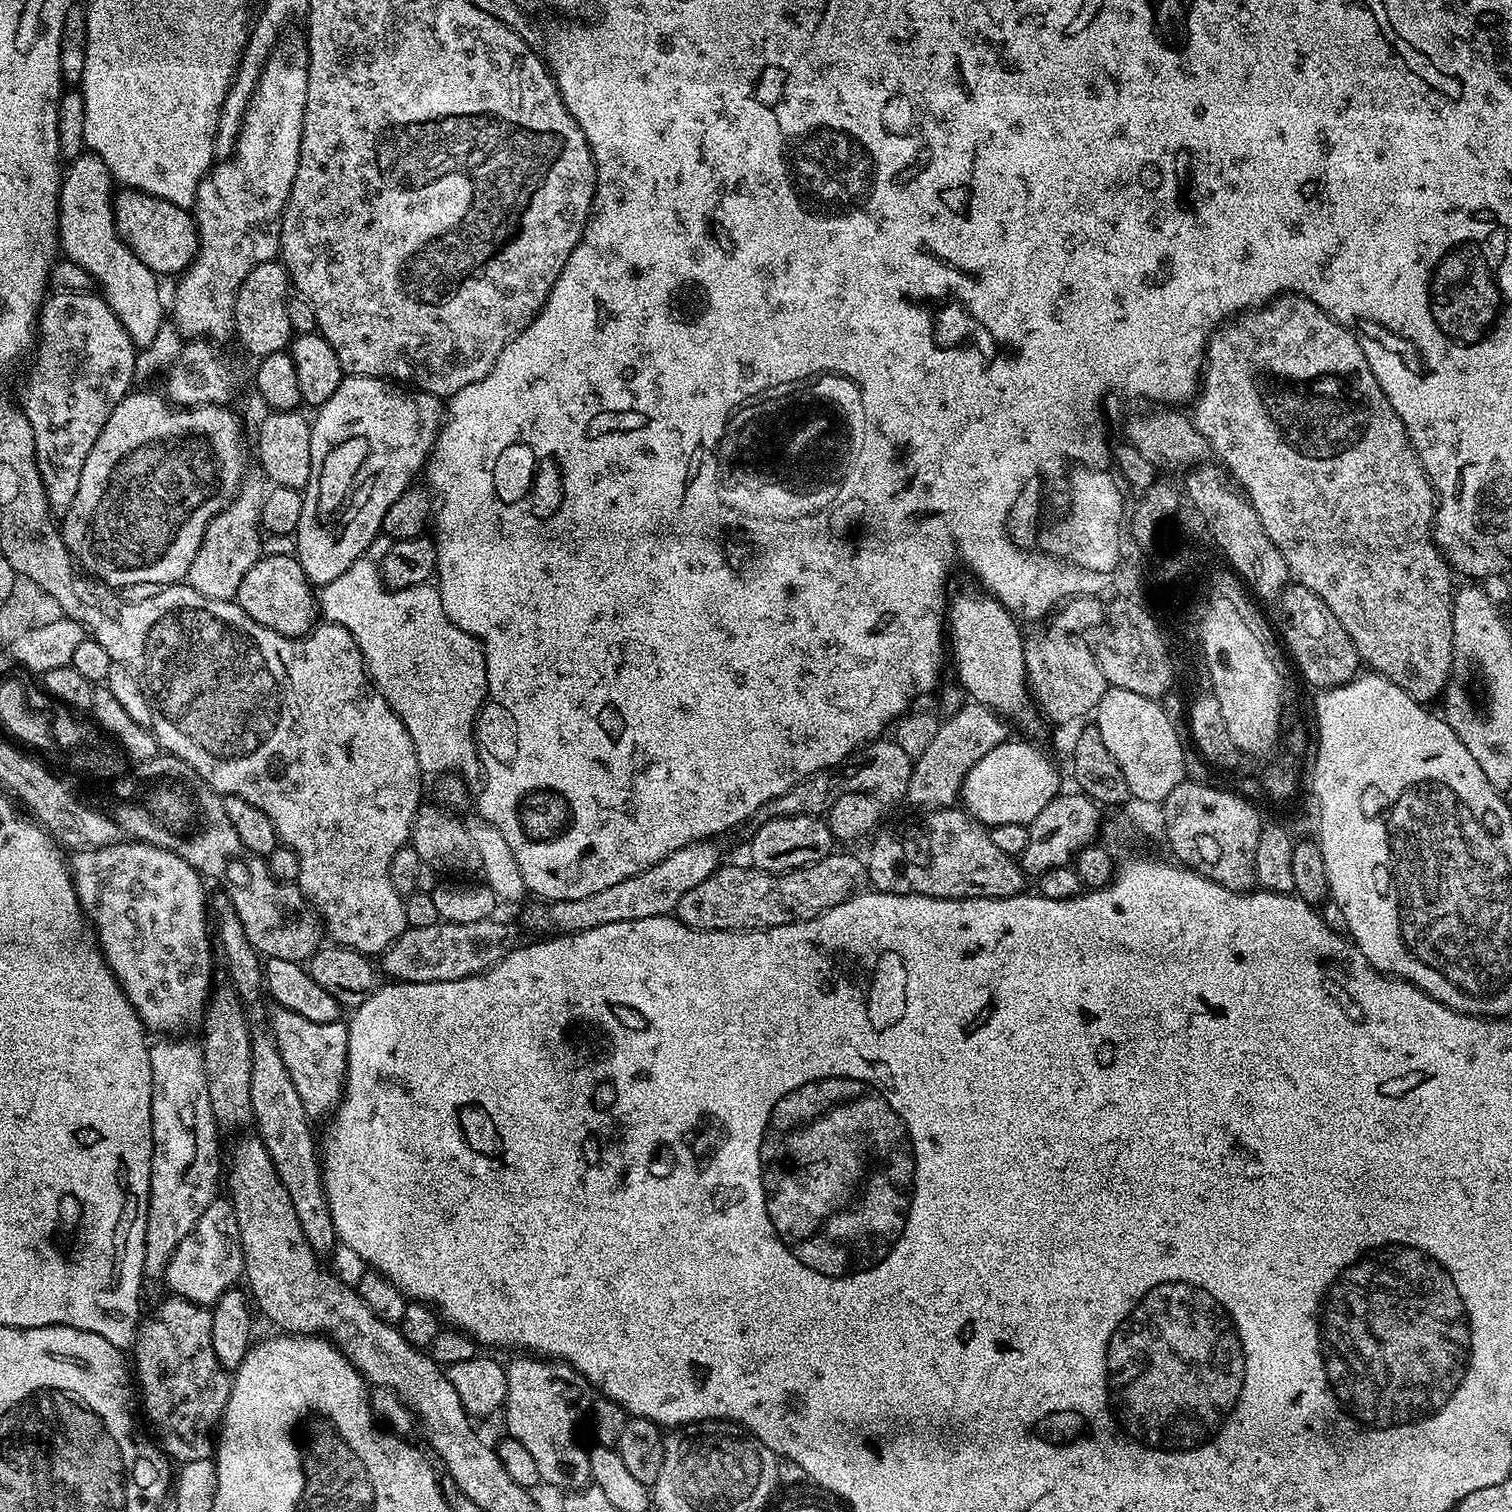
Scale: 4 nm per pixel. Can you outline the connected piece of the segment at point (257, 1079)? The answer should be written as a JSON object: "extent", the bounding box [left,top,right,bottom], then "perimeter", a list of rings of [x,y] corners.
{"extent":[250,1034,338,1258],"perimeter":[[[256,1034],[252,1037],[250,1102],[254,1128],[278,1170],[278,1178],[282,1178],[290,1194],[290,1202],[294,1202],[294,1214],[298,1214],[298,1222],[302,1222],[302,1234],[306,1234],[306,1242],[310,1242],[317,1256],[324,1258],[332,1247],[337,1247],[338,1241],[328,1199],[324,1196],[318,1140],[312,1137],[312,1128],[308,1125],[311,1124],[310,1118],[298,1090],[294,1090],[290,1070],[286,1070],[275,1043],[267,1035],[264,1036]]]}

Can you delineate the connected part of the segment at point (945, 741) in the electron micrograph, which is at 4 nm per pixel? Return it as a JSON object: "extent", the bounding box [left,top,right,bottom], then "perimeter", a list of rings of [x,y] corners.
{"extent":[906,702,1009,810],"perimeter":[[[975,702],[965,705],[965,708],[958,709],[949,720],[945,719],[941,723],[938,734],[930,741],[930,747],[912,765],[906,800],[920,808],[916,810],[953,807],[957,803],[966,774],[970,774],[974,762],[990,754],[994,746],[1009,739],[1009,725],[996,713]]]}

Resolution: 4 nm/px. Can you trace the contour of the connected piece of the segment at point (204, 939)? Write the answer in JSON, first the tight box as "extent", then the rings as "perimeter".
{"extent":[70,838,214,1034],"perimeter":[[[133,838],[127,842],[129,844],[117,842],[77,851],[70,860],[72,885],[76,887],[80,908],[94,929],[94,939],[108,969],[119,980],[120,989],[134,1006],[145,1029],[149,1033],[172,1034],[175,1028],[188,1028],[203,1021],[214,988],[213,941],[210,939],[210,908],[206,903],[206,892],[204,894],[205,881],[196,868],[178,854]]]}

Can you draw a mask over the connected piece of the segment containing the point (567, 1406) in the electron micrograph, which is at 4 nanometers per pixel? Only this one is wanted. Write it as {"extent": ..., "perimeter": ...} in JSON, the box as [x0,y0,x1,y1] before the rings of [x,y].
{"extent":[502,1354,590,1493],"perimeter":[[[532,1354],[517,1357],[506,1364],[508,1399],[504,1401],[502,1417],[508,1423],[507,1435],[526,1446],[545,1485],[564,1488],[565,1493],[589,1487],[589,1449],[584,1448],[576,1433],[590,1404],[588,1379],[570,1365],[551,1358],[537,1358]]]}

